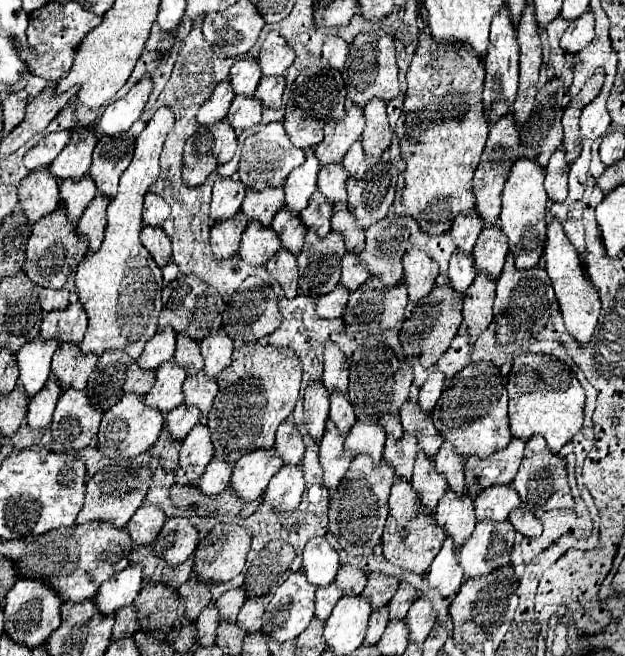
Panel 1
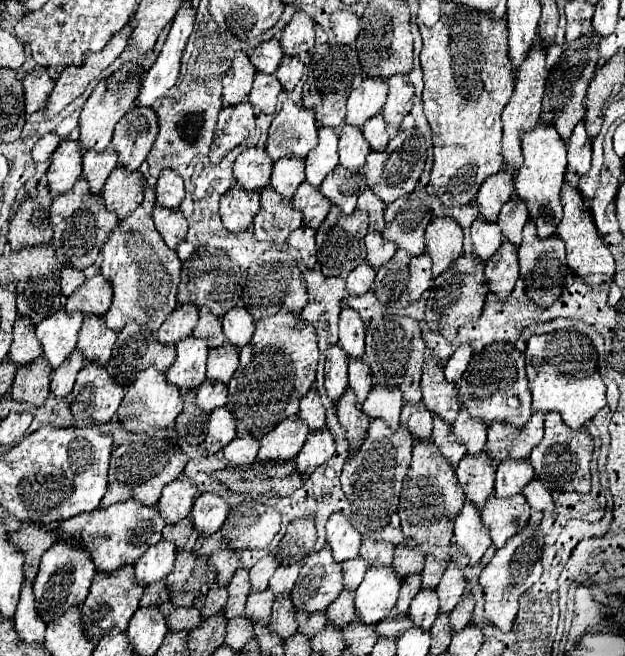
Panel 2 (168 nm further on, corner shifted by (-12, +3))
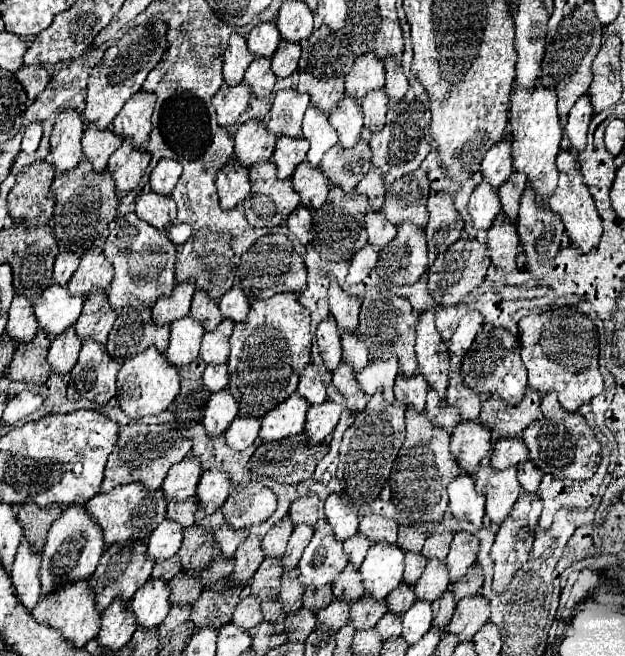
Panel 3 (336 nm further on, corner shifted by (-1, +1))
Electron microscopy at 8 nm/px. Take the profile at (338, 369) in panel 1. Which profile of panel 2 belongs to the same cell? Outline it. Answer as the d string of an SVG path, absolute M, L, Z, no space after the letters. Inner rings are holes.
M346 303L340 313L340 347L350 359L362 359L364 355L364 323Z

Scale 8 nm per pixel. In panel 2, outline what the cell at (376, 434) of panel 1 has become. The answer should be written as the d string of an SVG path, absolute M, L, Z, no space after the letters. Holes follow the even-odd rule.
M372 387L368 399L362 405L362 411L370 417L370 419L382 419L388 423L388 427L392 431L398 429L398 417L400 417L400 409L402 409L402 399L400 399L400 391L388 391L386 387Z

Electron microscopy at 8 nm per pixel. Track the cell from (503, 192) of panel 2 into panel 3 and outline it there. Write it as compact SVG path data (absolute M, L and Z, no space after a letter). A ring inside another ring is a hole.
M511 135L503 137L499 143L495 143L487 151L487 155L485 155L483 163L481 163L481 171L483 171L483 177L489 179L495 189L499 189L509 179L509 175L513 173Z

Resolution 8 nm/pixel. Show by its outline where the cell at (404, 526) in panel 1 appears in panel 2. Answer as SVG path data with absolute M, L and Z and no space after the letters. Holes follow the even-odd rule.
M432 441L416 443L412 449L412 465L408 471L408 479L404 481L404 491L400 495L398 505L402 533L416 545L450 545L456 513L464 507L464 501L464 493L460 491L460 487L456 487L456 475L452 467L448 467L448 463L444 463L444 459L436 455L436 447L432 447Z

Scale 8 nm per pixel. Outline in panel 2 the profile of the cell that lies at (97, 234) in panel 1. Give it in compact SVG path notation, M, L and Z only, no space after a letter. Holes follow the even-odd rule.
M116 167L112 175L106 179L102 189L102 199L108 211L116 213L118 221L124 221L140 203L140 179L138 171L126 173L122 167Z

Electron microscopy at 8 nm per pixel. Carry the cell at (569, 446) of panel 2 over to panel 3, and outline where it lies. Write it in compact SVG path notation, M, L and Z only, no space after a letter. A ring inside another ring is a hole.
M547 393L541 401L543 417L533 421L529 429L523 431L523 439L529 447L529 459L543 471L555 477L569 477L575 481L587 481L593 477L601 463L601 443L597 441L593 427L585 421L581 413L569 413L557 401L557 393Z

